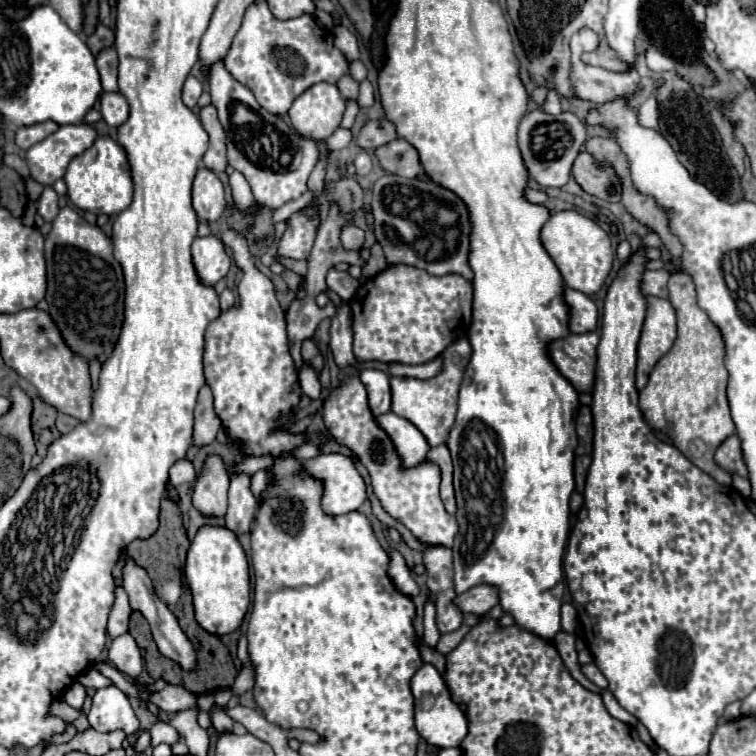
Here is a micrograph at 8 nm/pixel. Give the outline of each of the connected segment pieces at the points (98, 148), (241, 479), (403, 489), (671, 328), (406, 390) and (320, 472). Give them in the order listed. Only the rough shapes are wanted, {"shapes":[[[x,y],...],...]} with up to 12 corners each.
{"shapes":[[[97,137],[65,173],[71,203],[117,215],[131,203],[125,151]],[[231,473],[227,527],[247,533],[257,513],[249,475]],[[359,375],[329,389],[323,421],[365,465],[375,497],[425,545],[459,529],[439,465],[403,467]],[[647,297],[637,347],[637,389],[677,337],[667,299]],[[469,339],[441,353],[431,379],[391,377],[391,411],[431,447],[445,443],[471,357]],[[317,455],[301,469],[323,483],[327,515],[357,511],[363,477],[345,455]]]}

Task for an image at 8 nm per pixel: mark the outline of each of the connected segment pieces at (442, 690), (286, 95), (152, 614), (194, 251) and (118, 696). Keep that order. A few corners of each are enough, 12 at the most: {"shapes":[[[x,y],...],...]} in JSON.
{"shapes":[[[439,671],[411,679],[415,725],[429,745],[459,747],[467,717]],[[247,7],[223,63],[259,105],[285,115],[349,61],[313,15]],[[127,559],[123,589],[149,621],[159,651],[185,671],[195,651],[155,595],[147,571]],[[215,235],[197,237],[191,257],[197,277],[213,287],[231,257]],[[115,685],[99,689],[87,713],[101,733],[139,731],[127,695]]]}

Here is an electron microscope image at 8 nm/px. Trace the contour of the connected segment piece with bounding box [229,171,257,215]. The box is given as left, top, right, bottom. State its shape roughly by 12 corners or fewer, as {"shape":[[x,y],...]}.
{"shape":[[241,173],[229,177],[233,201],[243,215],[255,211],[255,197]]}

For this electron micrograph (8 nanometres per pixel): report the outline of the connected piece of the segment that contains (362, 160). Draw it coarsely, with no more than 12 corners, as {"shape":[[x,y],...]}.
{"shape":[[361,151],[353,165],[357,175],[367,175],[371,171],[369,153]]}

